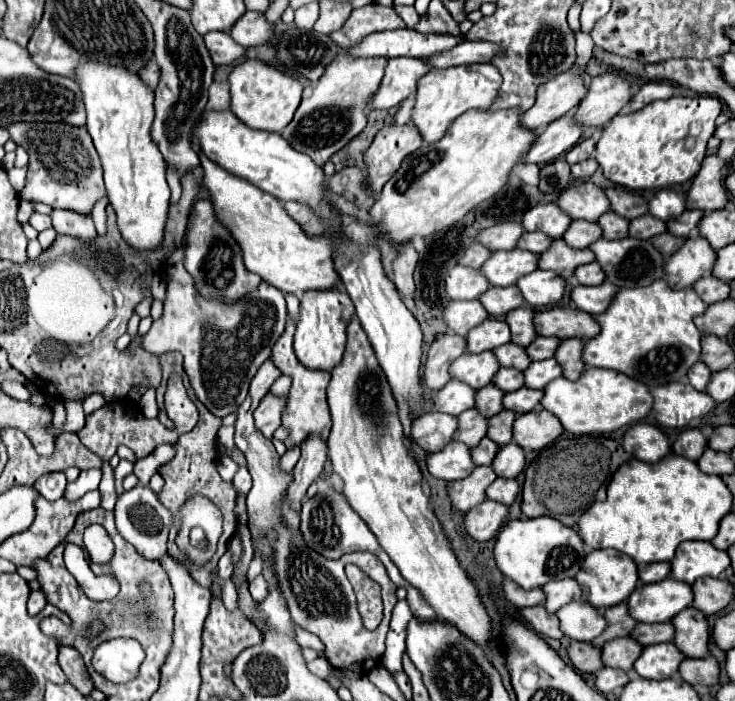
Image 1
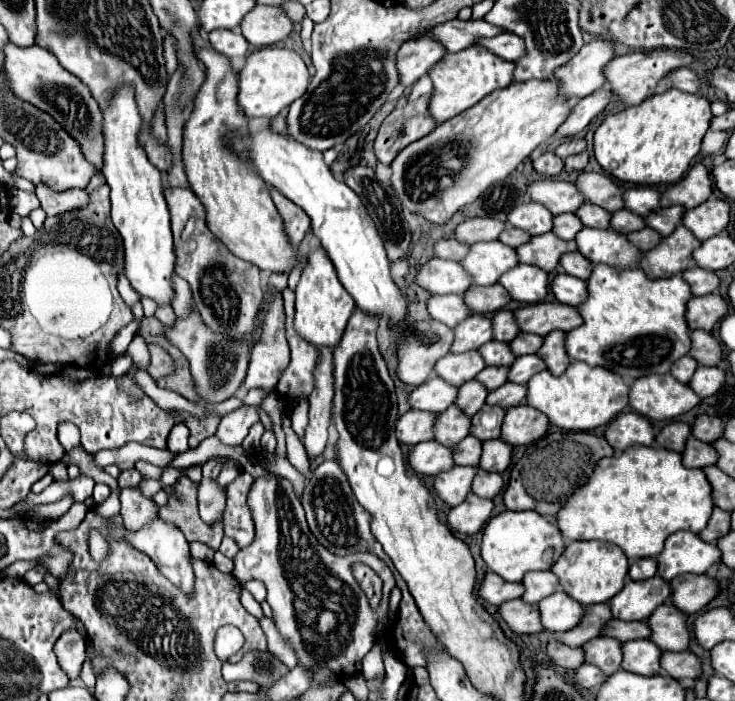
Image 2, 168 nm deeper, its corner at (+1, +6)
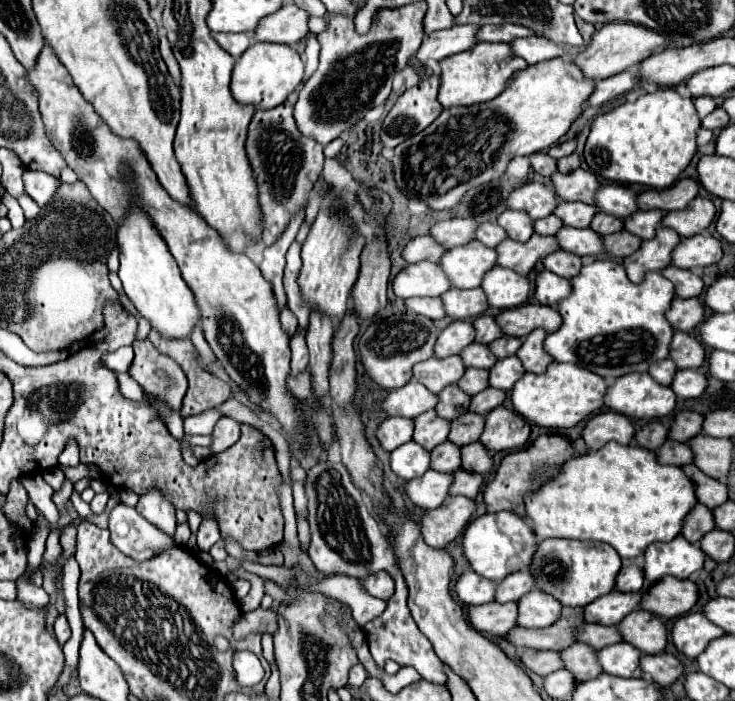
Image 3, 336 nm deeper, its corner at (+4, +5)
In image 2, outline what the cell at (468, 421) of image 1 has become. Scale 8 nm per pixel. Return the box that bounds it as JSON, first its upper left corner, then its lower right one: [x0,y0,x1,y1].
[433,405,471,447]

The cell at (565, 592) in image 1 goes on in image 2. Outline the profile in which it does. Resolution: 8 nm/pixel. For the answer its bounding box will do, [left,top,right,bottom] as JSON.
[521,571,559,605]

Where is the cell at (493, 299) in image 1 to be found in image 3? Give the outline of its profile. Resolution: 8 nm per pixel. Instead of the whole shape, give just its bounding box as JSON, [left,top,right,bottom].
[442,288,490,320]

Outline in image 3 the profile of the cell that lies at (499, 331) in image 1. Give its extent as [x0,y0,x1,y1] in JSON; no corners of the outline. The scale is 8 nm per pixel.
[434,320,476,358]

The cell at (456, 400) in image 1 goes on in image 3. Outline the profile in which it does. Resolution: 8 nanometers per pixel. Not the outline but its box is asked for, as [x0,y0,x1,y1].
[382,382,438,418]

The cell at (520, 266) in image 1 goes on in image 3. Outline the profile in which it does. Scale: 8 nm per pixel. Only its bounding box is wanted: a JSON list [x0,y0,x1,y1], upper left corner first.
[440,240,496,288]

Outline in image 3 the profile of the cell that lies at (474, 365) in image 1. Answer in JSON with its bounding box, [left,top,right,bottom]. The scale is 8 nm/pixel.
[414,356,466,394]

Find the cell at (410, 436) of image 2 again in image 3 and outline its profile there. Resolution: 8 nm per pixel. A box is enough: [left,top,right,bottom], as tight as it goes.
[376,416,414,452]

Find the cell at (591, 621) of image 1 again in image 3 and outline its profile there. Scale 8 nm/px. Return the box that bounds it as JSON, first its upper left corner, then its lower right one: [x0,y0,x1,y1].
[518,590,562,628]

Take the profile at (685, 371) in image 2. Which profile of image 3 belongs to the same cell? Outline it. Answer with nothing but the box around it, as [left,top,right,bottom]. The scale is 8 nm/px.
[650,358,678,386]

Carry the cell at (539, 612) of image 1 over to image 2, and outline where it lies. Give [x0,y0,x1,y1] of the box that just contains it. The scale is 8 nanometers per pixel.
[499,599,543,635]

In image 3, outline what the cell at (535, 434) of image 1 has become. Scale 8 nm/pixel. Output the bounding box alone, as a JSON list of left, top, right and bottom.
[480,406,530,450]

